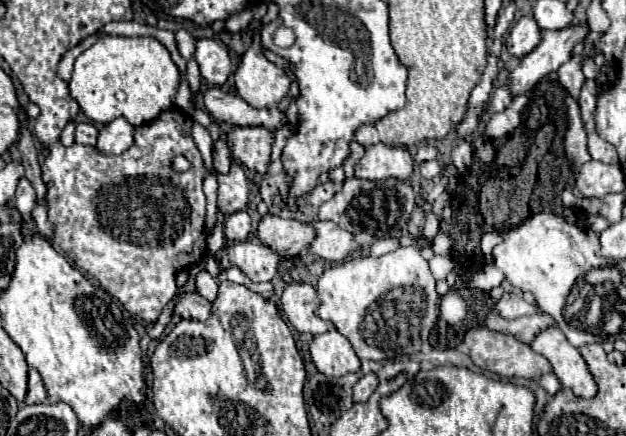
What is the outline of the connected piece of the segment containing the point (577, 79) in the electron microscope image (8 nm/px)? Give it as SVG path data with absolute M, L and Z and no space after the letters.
M578 43L574 47L574 55L571 61L567 61L565 65L561 65L559 67L559 71L557 71L557 77L559 77L559 83L561 85L565 85L567 89L569 89L569 93L573 93L573 97L575 99L579 99L579 89L581 89L581 85L583 85L583 71L581 61L583 59L584 44Z

